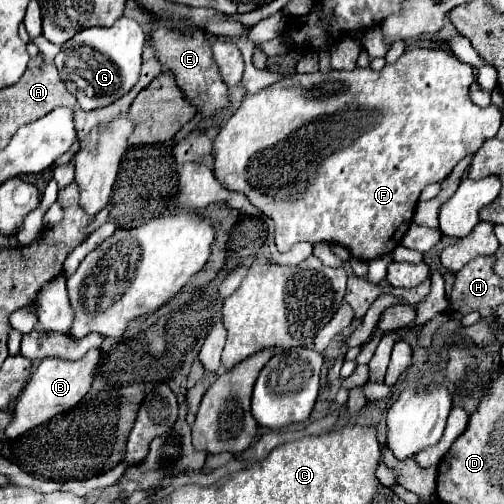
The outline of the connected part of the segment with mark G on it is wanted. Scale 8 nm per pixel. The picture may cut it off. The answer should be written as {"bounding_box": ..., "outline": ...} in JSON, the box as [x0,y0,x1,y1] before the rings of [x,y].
{"bounding_box":[56,17,148,111],"outline":[[[120,17],[112,27],[90,27],[66,41],[56,55],[56,67],[66,89],[78,99],[84,111],[106,107],[126,95],[140,77],[142,49],[148,37],[144,29],[128,17]]]}

